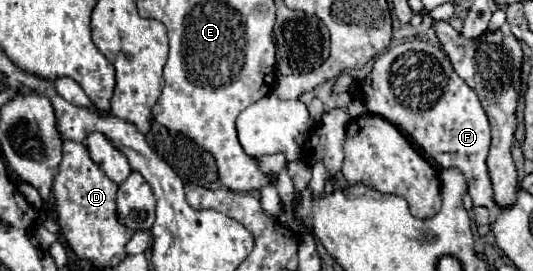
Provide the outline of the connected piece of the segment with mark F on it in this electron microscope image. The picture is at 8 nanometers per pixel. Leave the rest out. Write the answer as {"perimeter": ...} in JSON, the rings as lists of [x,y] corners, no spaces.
{"perimeter":[[[411,40],[405,44],[391,46],[387,52],[383,52],[375,64],[371,74],[363,82],[365,92],[365,106],[371,114],[377,114],[391,124],[395,124],[409,140],[411,144],[421,150],[425,156],[429,156],[439,168],[457,168],[463,172],[467,182],[467,192],[473,200],[473,206],[483,208],[495,208],[493,192],[491,192],[491,180],[487,174],[487,154],[489,154],[489,142],[491,142],[491,130],[489,120],[485,116],[485,110],[475,96],[475,92],[455,74],[447,54],[423,40]]]}

